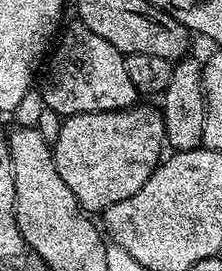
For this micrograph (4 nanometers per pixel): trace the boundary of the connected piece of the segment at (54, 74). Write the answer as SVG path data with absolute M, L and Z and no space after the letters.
M73 23L66 29L59 34L55 42L56 50L54 45L52 58L51 53L47 58L48 70L44 73L44 82L38 85L44 107L52 108L61 118L65 118L79 113L131 109L137 104L138 94L126 72L125 54L119 53L109 41L102 39L102 35L94 35L90 27Z

